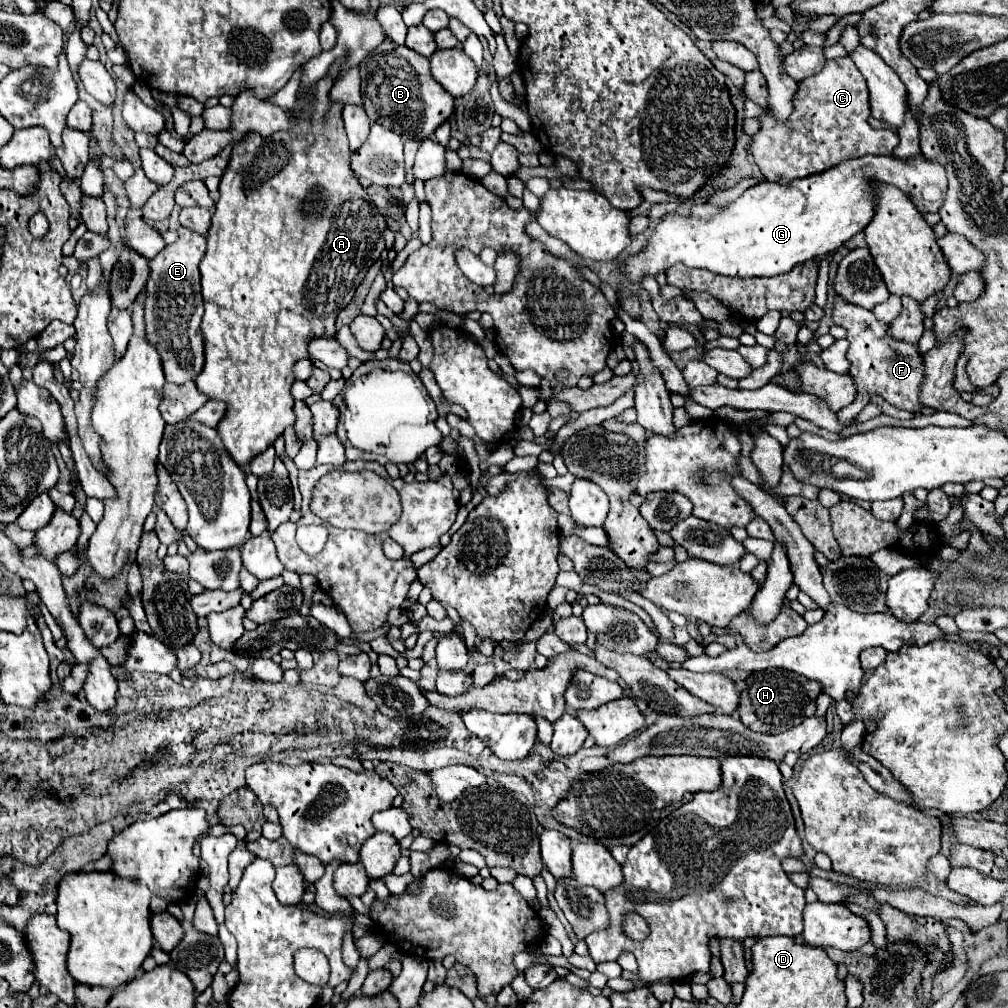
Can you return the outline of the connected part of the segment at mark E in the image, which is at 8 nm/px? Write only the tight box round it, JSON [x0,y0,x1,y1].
[144,227,206,383]

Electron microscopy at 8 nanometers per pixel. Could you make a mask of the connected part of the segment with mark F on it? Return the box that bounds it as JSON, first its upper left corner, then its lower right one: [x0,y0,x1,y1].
[832,297,924,425]

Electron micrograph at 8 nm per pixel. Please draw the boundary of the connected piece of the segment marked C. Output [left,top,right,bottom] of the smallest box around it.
[750,57,898,183]

